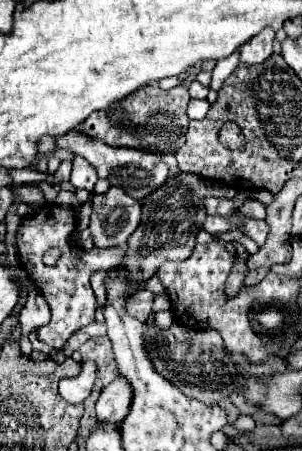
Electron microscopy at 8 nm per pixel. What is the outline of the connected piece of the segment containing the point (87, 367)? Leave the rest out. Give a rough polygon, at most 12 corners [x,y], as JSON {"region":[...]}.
{"region":[[83,362],[75,378],[59,382],[69,404],[81,404],[93,388],[95,364]]}

